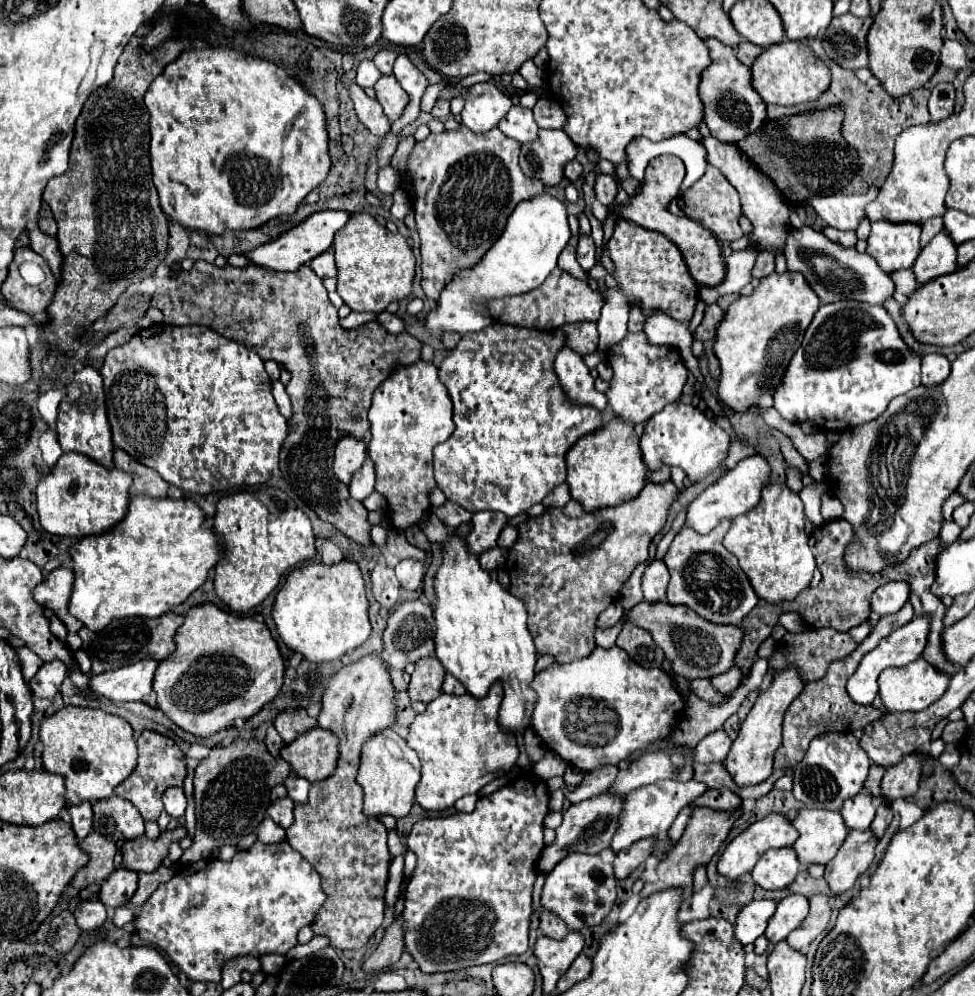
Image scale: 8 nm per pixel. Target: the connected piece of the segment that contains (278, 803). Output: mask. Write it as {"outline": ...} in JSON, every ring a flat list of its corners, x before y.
{"outline":[[281,798,281,800,275,800,271,806,269,806,269,816,273,818,275,824,279,824,281,828,289,828,293,824,293,810,295,810,295,804,291,798]]}

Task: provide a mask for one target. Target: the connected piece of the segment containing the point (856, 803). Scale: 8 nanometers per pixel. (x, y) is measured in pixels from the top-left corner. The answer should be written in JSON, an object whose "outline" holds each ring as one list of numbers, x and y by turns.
{"outline":[[859,792,851,800,847,800,841,808,841,816,847,824,847,828,865,830,871,826,875,818,875,802,869,792]]}

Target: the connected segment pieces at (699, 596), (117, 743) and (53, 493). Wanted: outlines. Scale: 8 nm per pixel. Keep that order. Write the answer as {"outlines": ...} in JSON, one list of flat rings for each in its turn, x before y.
{"outlines":[[[723,520,713,532,705,536,699,536,689,528,681,528,681,532,673,538,663,562,671,574,667,588,669,604,685,604,713,624,739,626,741,620,755,608,759,598,749,584,749,578,741,570,737,558,721,544,729,526,731,522]],[[65,706,59,712,45,716,41,720,41,742,43,742,43,766,53,774,65,778,65,788,75,792,81,800,103,800,113,794,113,788,121,784,137,764,137,744,131,724,115,714,107,714,99,708,83,706]],[[65,452,57,464,37,484,37,510,41,526,57,536,91,536,111,530,123,520,129,504,131,474,117,468,103,468,99,462,77,454]]]}

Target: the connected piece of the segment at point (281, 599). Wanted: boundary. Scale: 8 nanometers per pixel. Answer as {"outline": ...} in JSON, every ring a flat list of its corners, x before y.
{"outline":[[313,562,291,570,285,578,285,584,277,592,273,604,273,620,281,640,311,662,329,662,341,658,347,652,353,652,367,640,371,632,367,618,365,582,357,562]]}

